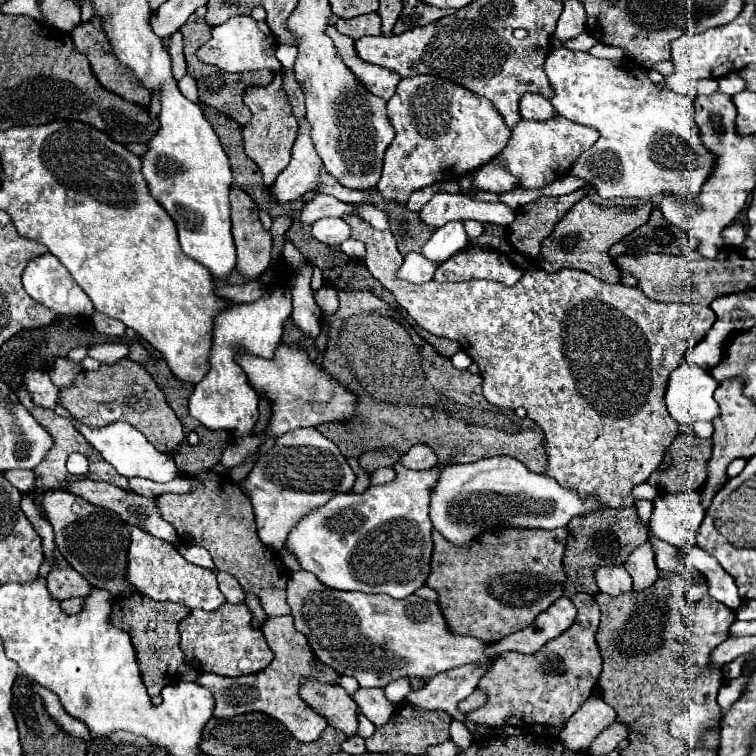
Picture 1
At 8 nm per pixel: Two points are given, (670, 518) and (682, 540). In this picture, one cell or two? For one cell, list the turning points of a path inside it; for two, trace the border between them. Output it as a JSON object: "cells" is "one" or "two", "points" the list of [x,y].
{"cells":"one","points":[[671,531]]}

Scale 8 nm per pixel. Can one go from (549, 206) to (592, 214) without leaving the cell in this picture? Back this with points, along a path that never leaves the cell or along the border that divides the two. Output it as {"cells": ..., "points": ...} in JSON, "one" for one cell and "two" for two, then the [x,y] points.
{"cells":"two","points":[[535,260],[540,254],[542,241],[552,233],[556,223],[563,219],[566,213],[580,199],[587,196]]}

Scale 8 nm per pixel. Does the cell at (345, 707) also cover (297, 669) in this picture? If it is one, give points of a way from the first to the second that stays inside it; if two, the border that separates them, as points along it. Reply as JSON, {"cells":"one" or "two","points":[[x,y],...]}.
{"cells":"two","points":[[301,697],[299,696],[299,690],[302,681],[305,681],[307,678],[314,678],[324,683],[337,684]]}

